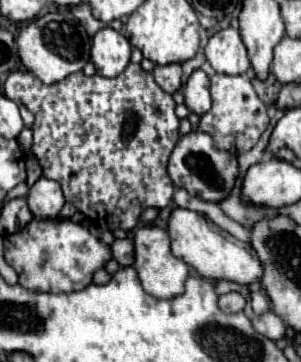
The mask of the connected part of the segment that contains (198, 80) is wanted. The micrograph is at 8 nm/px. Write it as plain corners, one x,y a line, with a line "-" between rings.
201,69
193,71
193,75
189,77
183,93
185,93
185,105
187,105
189,111
193,111
197,115
203,115
211,109
209,79

